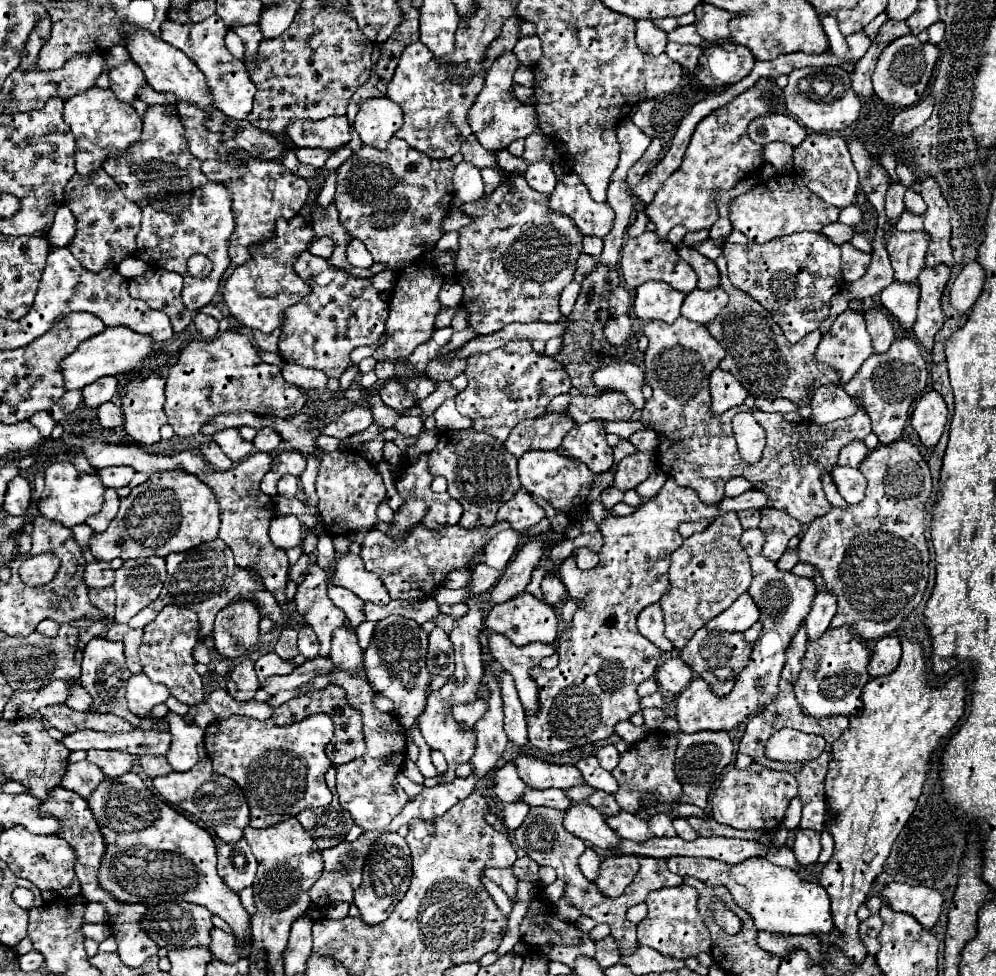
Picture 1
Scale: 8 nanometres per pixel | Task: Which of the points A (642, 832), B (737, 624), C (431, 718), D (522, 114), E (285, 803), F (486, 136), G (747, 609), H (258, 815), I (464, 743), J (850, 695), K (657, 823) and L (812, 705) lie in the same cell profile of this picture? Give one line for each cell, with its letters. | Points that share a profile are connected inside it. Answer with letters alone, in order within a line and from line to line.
A
B G
C I
D F
E H
J L
K

